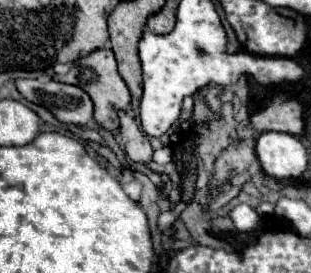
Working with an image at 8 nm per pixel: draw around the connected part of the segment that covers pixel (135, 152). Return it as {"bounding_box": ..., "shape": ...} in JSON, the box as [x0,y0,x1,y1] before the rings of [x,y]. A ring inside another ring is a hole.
{"bounding_box":[119,111,153,163],"shape":[[[119,111],[119,133],[121,139],[125,143],[125,151],[129,155],[131,161],[141,161],[141,163],[149,163],[153,149],[151,143],[147,139],[147,135],[143,131],[139,131],[137,121],[131,117],[131,113],[127,111]]]}

